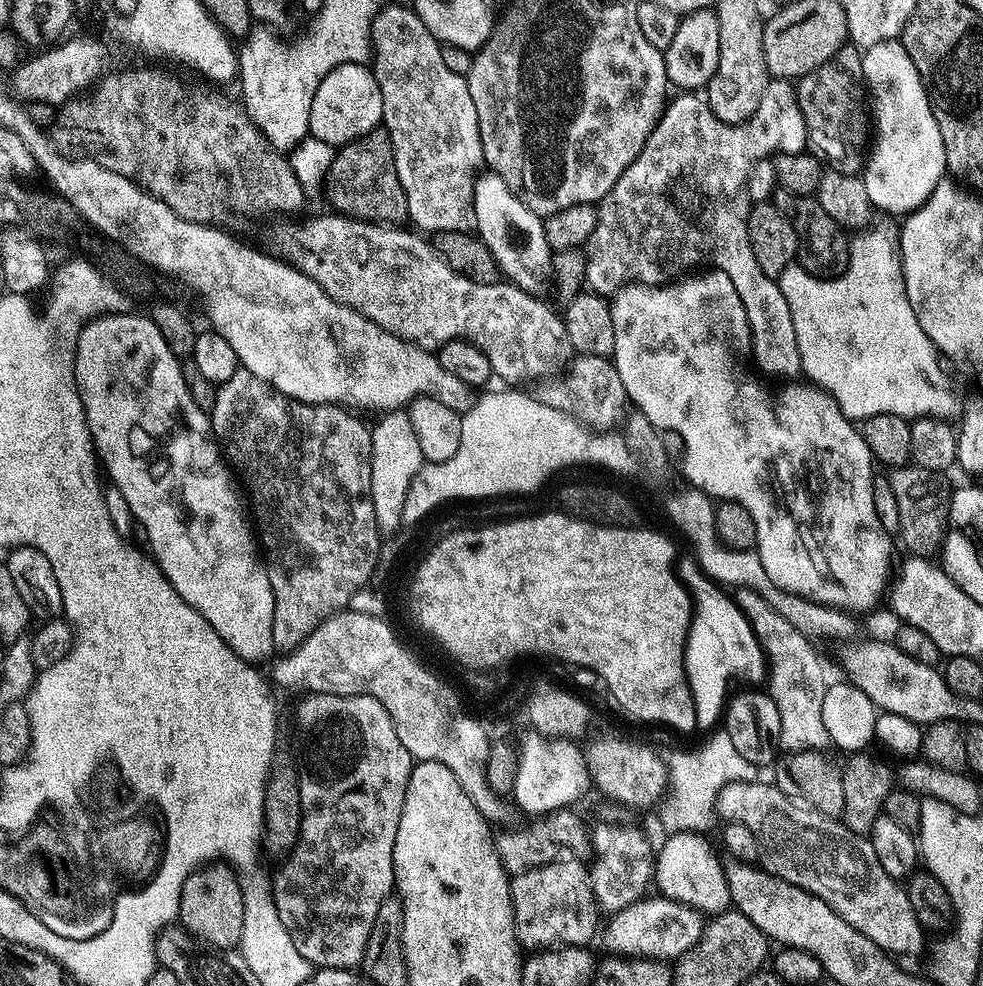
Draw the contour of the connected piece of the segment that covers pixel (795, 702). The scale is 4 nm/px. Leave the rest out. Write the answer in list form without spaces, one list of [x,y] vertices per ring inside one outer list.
[[[745,588],[735,589],[734,599],[742,614],[749,620],[750,626],[756,635],[764,657],[767,660],[766,691],[772,697],[772,701],[778,706],[778,718],[780,719],[780,748],[784,752],[819,752],[829,747],[830,741],[826,732],[825,723],[822,722],[822,702],[826,687],[824,680],[824,668],[820,665],[820,656],[811,639],[804,635],[798,626],[793,626],[762,598],[762,594],[754,594],[754,590]]]

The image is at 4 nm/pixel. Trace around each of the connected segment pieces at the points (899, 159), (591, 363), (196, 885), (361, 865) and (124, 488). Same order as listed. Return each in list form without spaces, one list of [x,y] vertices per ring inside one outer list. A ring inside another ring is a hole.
[[[899,39],[878,42],[878,46],[863,49],[862,55],[875,132],[870,155],[862,169],[866,194],[873,209],[881,208],[884,211],[881,213],[910,214],[925,204],[948,172],[942,130],[938,130],[932,98],[918,74],[918,66],[914,66]]]
[[[579,355],[569,365],[564,377],[537,388],[539,390],[534,395],[543,405],[562,410],[593,431],[615,431],[625,423],[628,415],[630,401],[624,383],[618,375],[615,363],[605,356]]]
[[[209,862],[191,872],[180,891],[179,927],[209,948],[237,947],[246,931],[242,880],[223,862]]]
[[[317,692],[305,695],[300,709],[296,712],[296,724],[300,727],[300,736],[304,739],[304,757],[298,760],[300,769],[300,793],[302,794],[302,822],[300,836],[295,846],[287,853],[284,865],[276,872],[276,880],[271,881],[272,900],[276,903],[278,918],[282,918],[282,926],[286,926],[286,934],[290,934],[298,954],[306,958],[316,968],[346,968],[356,970],[364,963],[366,942],[370,938],[370,930],[374,926],[374,918],[378,918],[378,910],[386,898],[393,895],[396,875],[394,874],[394,838],[398,838],[398,822],[402,818],[402,802],[406,802],[406,786],[410,782],[412,756],[398,739],[398,730],[394,730],[394,722],[390,714],[386,714],[386,706],[369,696],[339,696],[329,692]]]
[[[117,314],[99,316],[97,320],[90,320],[80,331],[80,337],[76,343],[76,361],[74,362],[76,389],[82,398],[86,422],[92,435],[92,443],[99,463],[102,465],[103,471],[104,468],[108,471],[108,476],[112,479],[111,487],[117,488],[122,494],[122,498],[126,498],[126,506],[132,511],[133,521],[144,527],[144,536],[148,539],[149,544],[147,547],[157,566],[162,570],[162,574],[170,582],[170,586],[174,586],[176,593],[190,607],[198,610],[198,614],[202,614],[202,618],[206,618],[206,622],[210,622],[210,626],[214,626],[218,638],[222,638],[222,642],[226,642],[226,646],[230,646],[230,650],[234,650],[234,654],[238,654],[243,660],[249,662],[264,660],[274,652],[274,590],[270,590],[268,569],[258,551],[258,540],[254,535],[254,528],[250,523],[250,516],[246,511],[241,489],[234,479],[234,472],[229,461],[213,437],[209,413],[198,410],[194,398],[190,398],[190,390],[186,390],[186,382],[182,378],[180,369],[181,361],[177,360],[170,350],[170,346],[166,346],[166,338],[162,338],[162,334],[158,334],[158,326],[154,326],[152,319],[147,315],[136,315]]]

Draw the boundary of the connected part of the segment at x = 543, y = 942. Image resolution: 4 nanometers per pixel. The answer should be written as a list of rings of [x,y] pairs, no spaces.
[[[570,856],[554,860],[546,867],[517,873],[511,879],[516,936],[523,949],[536,952],[541,948],[548,950],[553,947],[578,948],[591,945],[596,927],[597,932],[601,927],[602,912],[597,905],[589,873],[587,863],[584,865],[584,862]]]

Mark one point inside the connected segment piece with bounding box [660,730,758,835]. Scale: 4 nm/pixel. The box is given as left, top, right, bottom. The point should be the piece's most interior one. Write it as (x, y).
(695, 777)

